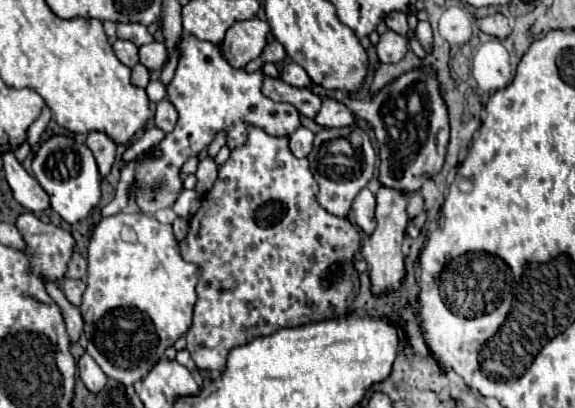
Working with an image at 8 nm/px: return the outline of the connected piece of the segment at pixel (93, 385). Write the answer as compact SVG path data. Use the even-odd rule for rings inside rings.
M84 354L78 360L78 374L90 392L100 392L106 384L106 374L100 370L100 366L94 362L90 354Z

